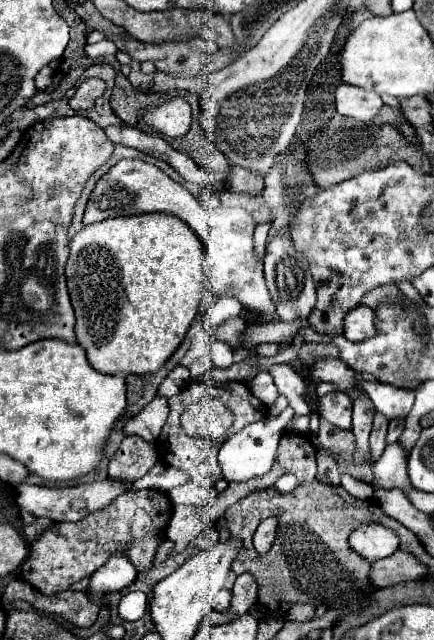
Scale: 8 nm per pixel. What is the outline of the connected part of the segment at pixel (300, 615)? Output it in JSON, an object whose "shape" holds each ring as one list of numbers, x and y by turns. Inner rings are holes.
{"shape":[[294,604,288,610,288,618,286,620,294,620,294,622,310,622,316,614,316,606,314,604]]}

